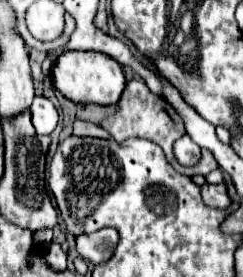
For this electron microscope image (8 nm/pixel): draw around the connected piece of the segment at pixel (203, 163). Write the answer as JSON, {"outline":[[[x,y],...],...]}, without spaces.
{"outline":[[[134,79],[134,81],[130,81],[130,83],[126,85],[126,89],[124,89],[122,99],[120,99],[118,105],[120,105],[118,113],[112,115],[112,117],[108,117],[108,119],[104,119],[104,121],[100,123],[100,125],[112,135],[114,141],[120,143],[120,141],[130,139],[130,137],[148,139],[148,141],[152,141],[152,143],[156,143],[156,145],[162,147],[162,151],[164,151],[168,163],[170,163],[178,173],[188,175],[188,177],[194,177],[194,175],[204,175],[204,177],[206,177],[210,171],[218,169],[218,163],[216,163],[216,159],[212,157],[212,153],[210,153],[208,149],[202,151],[202,159],[200,159],[200,163],[194,165],[194,167],[182,167],[182,165],[176,161],[176,157],[174,157],[174,153],[172,153],[172,145],[174,145],[176,139],[180,139],[180,137],[184,135],[184,123],[182,123],[180,115],[174,111],[174,107],[172,107],[170,103],[166,103],[162,97],[154,95],[154,93],[146,87],[146,83],[144,83],[142,79]]]}

